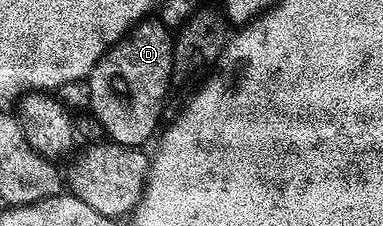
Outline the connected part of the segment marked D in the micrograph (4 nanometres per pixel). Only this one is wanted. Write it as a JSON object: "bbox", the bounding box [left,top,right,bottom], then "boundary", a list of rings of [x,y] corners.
{"bbox":[89,20,174,147],"boundary":[[[160,20],[139,22],[98,60],[89,73],[89,110],[99,120],[102,131],[121,146],[144,147],[144,142],[157,130],[161,105],[171,94],[173,39],[174,35]]]}

